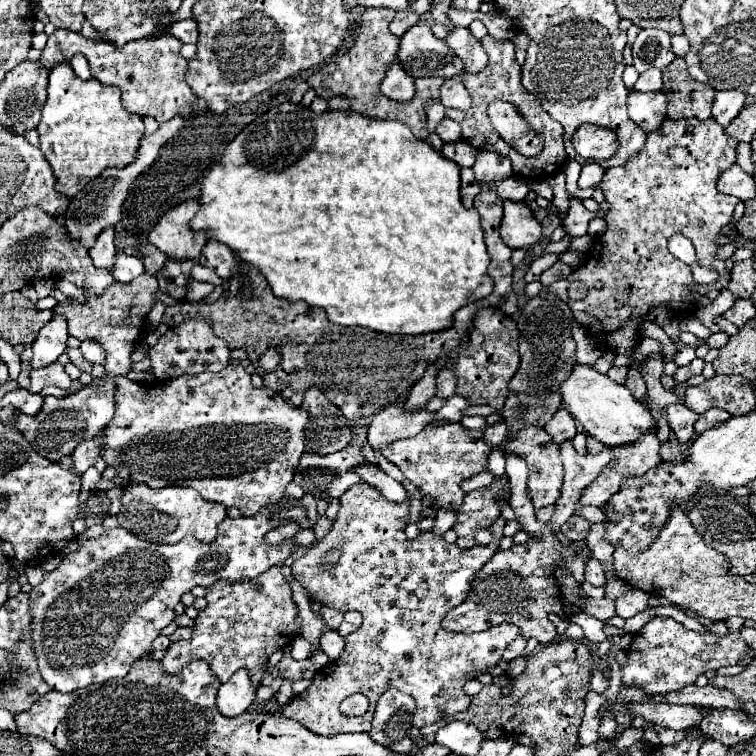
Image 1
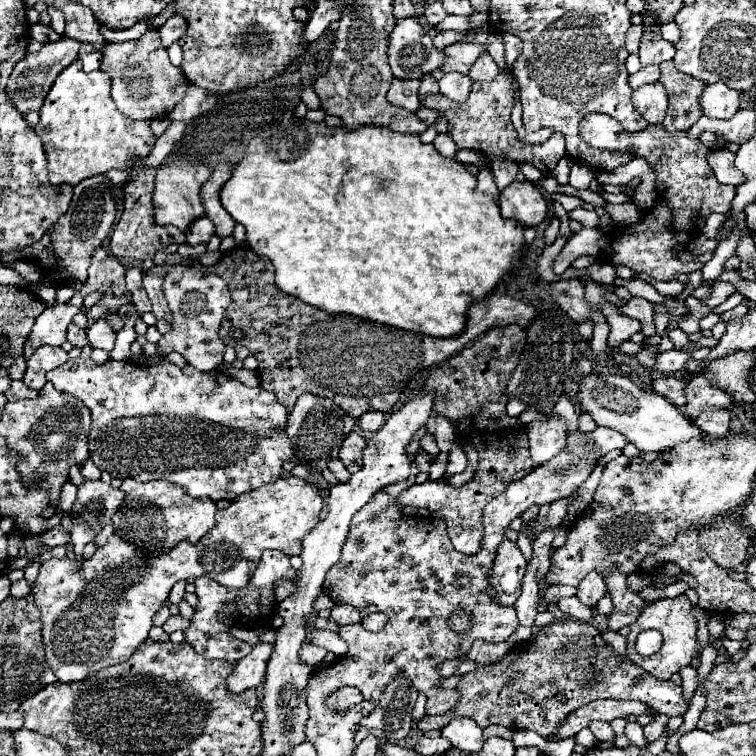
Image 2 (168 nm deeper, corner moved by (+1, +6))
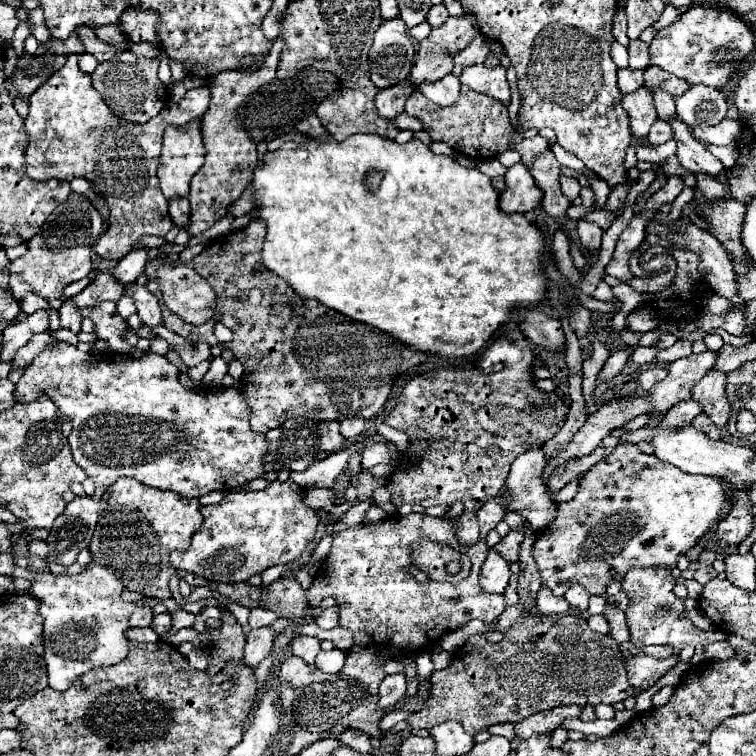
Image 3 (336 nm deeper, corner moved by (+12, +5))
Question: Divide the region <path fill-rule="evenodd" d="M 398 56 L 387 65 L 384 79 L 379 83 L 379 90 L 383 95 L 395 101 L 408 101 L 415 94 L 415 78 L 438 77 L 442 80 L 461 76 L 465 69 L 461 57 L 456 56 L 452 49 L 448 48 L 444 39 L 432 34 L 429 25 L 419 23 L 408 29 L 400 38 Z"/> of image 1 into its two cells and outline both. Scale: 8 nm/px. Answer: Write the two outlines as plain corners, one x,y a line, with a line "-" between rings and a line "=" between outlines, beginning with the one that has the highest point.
425,23
408,29
399,45
397,59
410,77
452,79
460,77
465,69
462,58
448,48
444,39
433,35
=
399,59
389,62
383,77
379,90
386,97
395,101
408,101
414,97
415,78
408,76

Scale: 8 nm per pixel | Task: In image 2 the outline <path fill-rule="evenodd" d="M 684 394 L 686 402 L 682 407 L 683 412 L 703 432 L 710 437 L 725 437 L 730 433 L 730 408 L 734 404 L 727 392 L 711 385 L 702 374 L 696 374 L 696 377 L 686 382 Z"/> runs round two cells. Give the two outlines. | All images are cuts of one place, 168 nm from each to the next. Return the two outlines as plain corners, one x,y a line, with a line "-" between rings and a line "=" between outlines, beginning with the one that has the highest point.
696,374
696,377
686,382
684,394
686,402
682,409
692,420
709,408
730,410
734,406
731,396
711,385
702,374
=
709,408
698,415
694,422
710,437
725,437
730,433
730,410

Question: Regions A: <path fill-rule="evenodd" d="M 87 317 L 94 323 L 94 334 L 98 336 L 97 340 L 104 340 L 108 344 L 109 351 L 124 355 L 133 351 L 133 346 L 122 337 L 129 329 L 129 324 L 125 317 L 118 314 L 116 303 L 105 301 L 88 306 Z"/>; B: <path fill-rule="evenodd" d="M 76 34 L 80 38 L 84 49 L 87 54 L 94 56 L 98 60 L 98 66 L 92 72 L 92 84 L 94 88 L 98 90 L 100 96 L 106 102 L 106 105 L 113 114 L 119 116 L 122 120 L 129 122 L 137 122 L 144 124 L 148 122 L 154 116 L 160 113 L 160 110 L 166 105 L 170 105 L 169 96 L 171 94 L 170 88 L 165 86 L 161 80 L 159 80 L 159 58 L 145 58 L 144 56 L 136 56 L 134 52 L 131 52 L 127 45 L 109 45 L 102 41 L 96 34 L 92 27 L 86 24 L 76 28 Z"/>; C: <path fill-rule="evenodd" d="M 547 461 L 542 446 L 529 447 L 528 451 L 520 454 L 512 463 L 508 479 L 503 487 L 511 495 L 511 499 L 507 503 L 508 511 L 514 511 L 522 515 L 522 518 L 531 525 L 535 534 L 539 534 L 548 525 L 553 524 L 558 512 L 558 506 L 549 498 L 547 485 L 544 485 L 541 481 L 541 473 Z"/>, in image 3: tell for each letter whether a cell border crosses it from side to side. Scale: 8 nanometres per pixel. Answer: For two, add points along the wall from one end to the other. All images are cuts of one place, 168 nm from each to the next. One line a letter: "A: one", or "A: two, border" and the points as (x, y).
A: one
B: two, border (128, 49), (120, 50), (110, 58), (98, 63)
C: one

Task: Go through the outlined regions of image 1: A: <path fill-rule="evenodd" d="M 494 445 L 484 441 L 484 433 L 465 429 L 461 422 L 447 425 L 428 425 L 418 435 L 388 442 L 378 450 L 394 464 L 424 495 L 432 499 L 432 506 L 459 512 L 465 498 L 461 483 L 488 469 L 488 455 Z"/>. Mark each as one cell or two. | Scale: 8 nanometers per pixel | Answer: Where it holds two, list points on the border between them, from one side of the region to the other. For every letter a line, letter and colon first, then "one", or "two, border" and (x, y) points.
A: one

